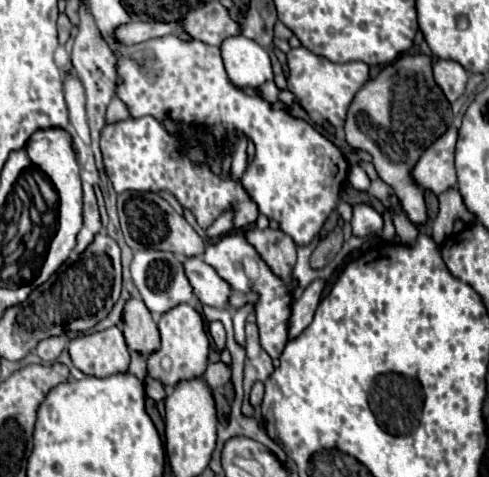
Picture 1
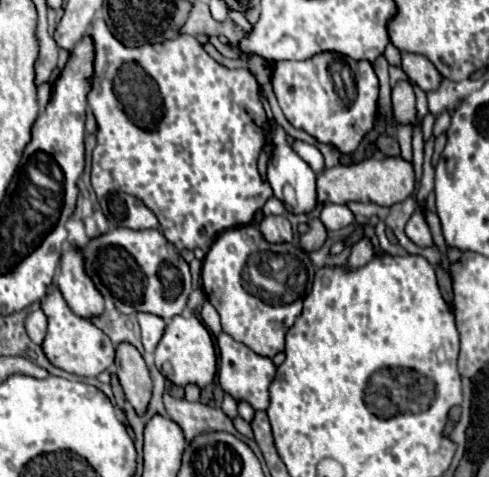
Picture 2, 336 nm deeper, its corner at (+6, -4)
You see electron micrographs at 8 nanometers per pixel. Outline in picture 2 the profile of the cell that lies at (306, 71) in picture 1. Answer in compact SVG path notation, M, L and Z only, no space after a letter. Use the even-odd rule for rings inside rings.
M322 52L304 62L274 62L272 88L286 120L320 142L352 154L372 128L378 108L378 78L366 60L352 60L336 52Z

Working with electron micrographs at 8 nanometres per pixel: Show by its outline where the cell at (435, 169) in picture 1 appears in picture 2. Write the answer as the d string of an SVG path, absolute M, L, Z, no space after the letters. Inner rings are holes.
M392 156L392 158L368 158L358 164L350 166L334 166L324 170L318 180L318 202L336 202L336 204L346 204L346 202L372 202L378 206L392 206L396 202L406 200L408 196L414 194L416 188L416 174L412 162L406 162L402 156Z

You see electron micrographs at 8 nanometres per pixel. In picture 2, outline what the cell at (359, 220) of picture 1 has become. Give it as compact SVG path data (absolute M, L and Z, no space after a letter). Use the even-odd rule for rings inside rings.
M324 204L324 210L320 214L320 220L324 222L324 226L328 230L340 230L348 224L354 222L354 214L350 212L350 208L346 204Z

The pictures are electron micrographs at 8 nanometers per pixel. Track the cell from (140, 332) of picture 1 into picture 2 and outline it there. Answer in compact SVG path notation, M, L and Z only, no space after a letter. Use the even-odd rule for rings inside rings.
M128 342L118 344L116 368L126 400L136 408L138 414L144 414L152 396L152 378L142 354Z

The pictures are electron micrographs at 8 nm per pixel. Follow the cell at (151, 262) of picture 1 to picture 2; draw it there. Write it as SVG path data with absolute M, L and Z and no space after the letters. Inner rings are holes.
M138 312L138 322L140 322L140 330L142 330L142 344L146 352L154 352L156 344L160 342L162 334L164 334L164 318L160 316L152 316L148 312Z

